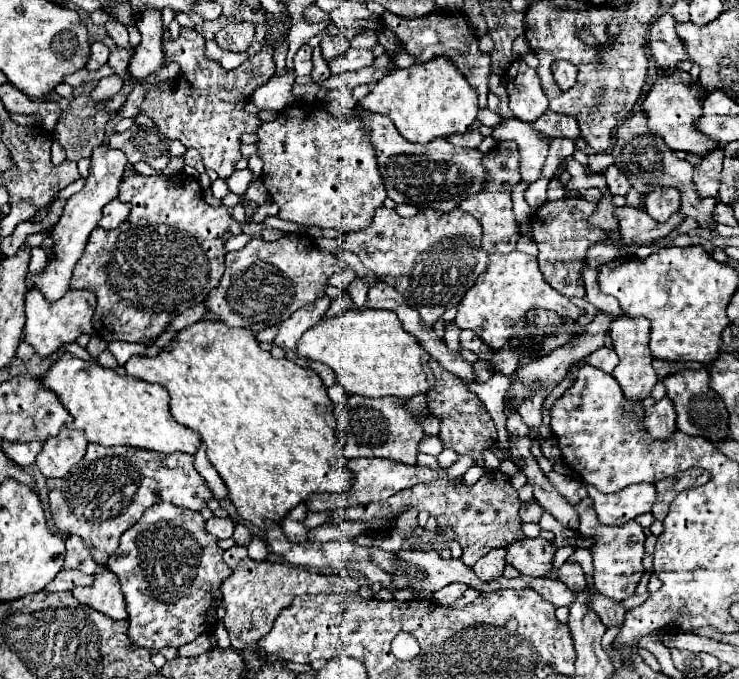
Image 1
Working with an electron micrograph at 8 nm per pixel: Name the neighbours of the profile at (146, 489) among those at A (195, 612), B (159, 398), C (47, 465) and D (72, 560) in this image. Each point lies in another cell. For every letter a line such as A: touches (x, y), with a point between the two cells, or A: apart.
A: touches (141, 516)
B: touches (141, 448)
C: touches (72, 466)
D: touches (89, 547)

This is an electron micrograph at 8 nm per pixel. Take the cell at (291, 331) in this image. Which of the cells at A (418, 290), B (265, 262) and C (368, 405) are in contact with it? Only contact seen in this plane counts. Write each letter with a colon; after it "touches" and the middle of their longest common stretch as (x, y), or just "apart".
A: apart
B: touches (299, 307)
C: apart

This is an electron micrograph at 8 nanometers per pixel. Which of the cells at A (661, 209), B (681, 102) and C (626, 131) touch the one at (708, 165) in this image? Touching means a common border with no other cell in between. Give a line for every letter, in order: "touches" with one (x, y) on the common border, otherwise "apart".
A: apart
B: touches (711, 150)
C: touches (695, 189)

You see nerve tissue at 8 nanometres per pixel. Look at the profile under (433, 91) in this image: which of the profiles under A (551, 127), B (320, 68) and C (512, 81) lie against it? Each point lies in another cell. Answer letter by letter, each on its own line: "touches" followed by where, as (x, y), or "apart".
A: apart
B: apart
C: apart

